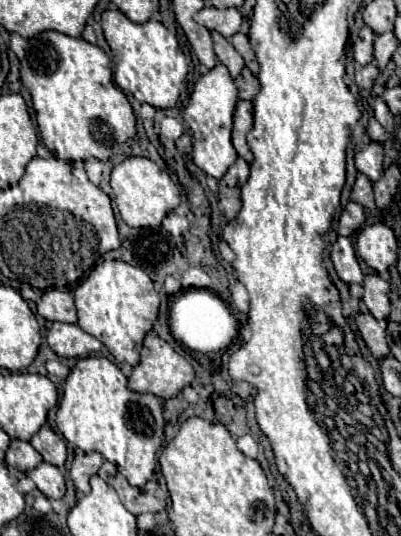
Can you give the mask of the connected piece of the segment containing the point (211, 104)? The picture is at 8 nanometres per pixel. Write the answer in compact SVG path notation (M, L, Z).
M217 64L213 70L209 70L205 76L201 76L193 88L193 94L189 98L189 106L183 112L183 120L189 124L193 132L193 150L191 158L197 168L201 168L205 174L219 180L229 166L237 160L237 152L231 144L231 128L233 128L233 112L237 106L237 88L235 82L229 76L229 70L223 64Z

